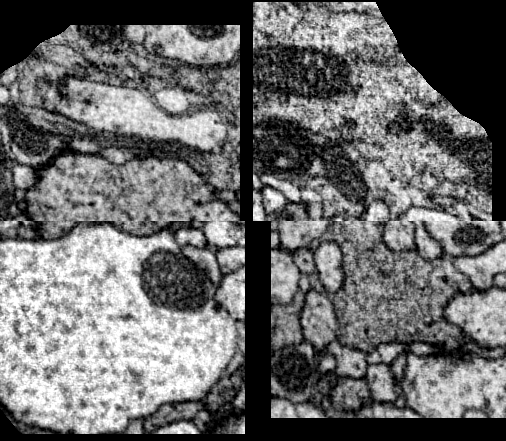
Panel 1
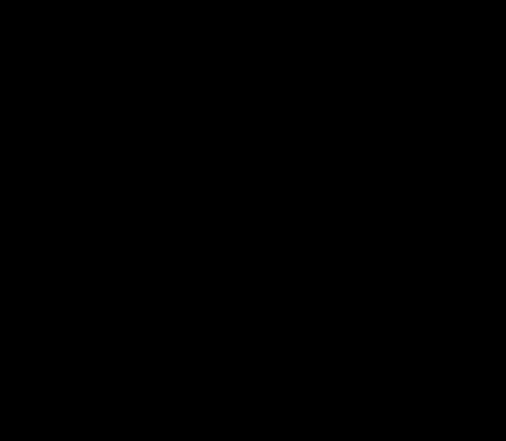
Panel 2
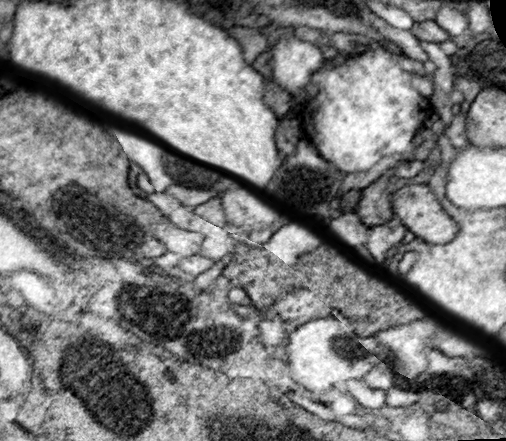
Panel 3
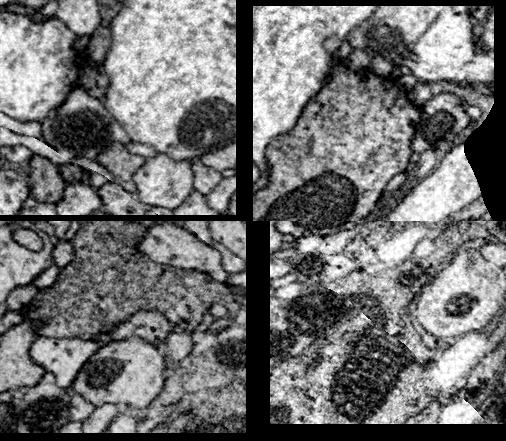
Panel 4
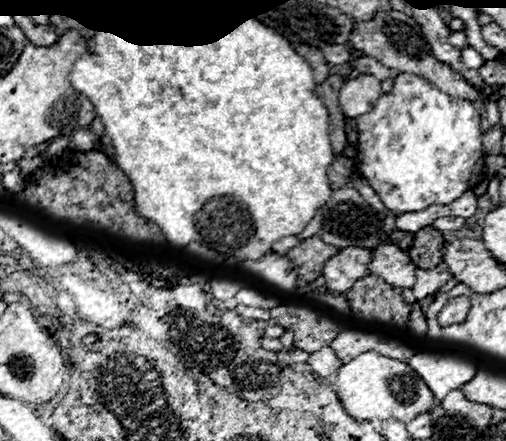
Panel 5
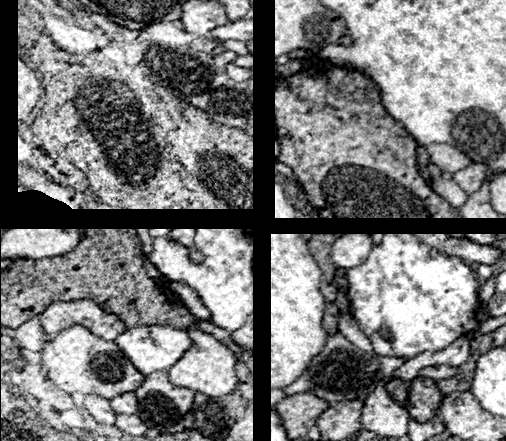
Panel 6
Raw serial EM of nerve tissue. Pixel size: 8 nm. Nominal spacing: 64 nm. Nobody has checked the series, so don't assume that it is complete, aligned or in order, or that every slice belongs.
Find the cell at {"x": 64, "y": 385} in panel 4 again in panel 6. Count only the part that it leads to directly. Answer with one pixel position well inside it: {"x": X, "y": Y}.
{"x": 152, "y": 348}

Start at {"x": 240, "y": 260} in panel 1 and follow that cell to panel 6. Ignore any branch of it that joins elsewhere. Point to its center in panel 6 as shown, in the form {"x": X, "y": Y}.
{"x": 469, "y": 180}

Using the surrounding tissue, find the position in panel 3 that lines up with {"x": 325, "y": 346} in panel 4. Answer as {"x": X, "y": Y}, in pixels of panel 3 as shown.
{"x": 154, "y": 355}

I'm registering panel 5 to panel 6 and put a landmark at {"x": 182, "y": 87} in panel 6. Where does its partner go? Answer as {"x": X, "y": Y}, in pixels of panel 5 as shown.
{"x": 206, "y": 360}

